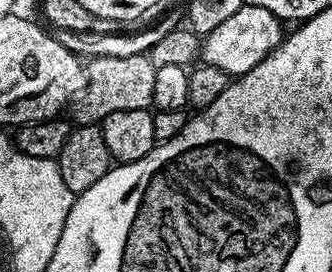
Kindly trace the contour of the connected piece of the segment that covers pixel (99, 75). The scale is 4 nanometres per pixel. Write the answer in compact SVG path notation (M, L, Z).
M146 52L92 57L86 62L85 68L87 86L69 106L69 117L75 125L102 123L106 117L113 115L113 111L141 111L152 108L155 65Z

